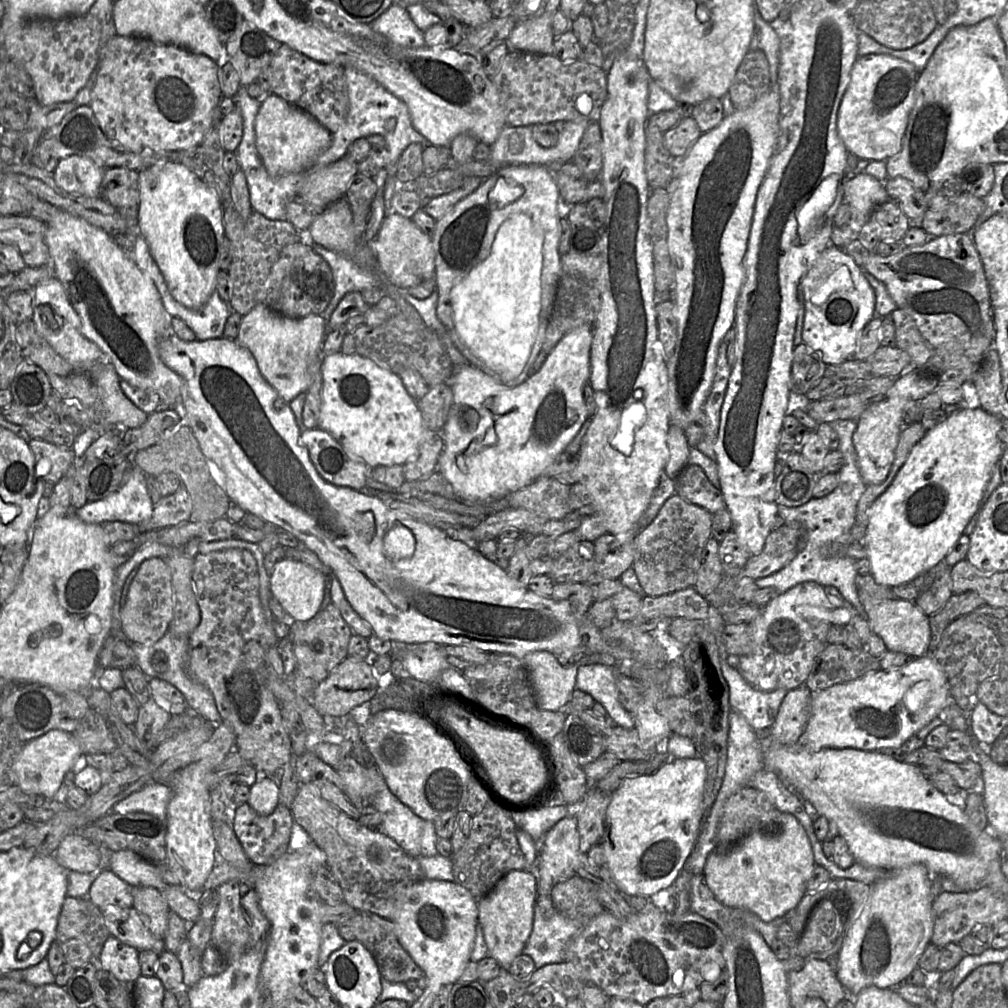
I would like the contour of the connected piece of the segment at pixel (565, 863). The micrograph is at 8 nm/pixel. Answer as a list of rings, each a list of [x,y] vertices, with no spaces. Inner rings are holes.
[[[575,815],[558,821],[541,839],[537,866],[556,882],[577,875],[580,855],[580,836]]]

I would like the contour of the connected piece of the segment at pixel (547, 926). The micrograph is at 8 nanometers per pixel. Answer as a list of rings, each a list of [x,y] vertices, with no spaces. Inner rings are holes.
[[[535,905],[533,929],[522,953],[533,959],[536,969],[563,963],[567,942],[589,921],[587,917],[570,919],[556,910],[550,918],[545,918]]]

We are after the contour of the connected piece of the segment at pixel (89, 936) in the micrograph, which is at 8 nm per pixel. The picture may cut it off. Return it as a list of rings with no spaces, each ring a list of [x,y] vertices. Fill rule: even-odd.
[[[65,898],[56,927],[56,939],[59,942],[73,938],[84,941],[91,950],[91,961],[97,964],[109,936],[103,911],[90,899]]]

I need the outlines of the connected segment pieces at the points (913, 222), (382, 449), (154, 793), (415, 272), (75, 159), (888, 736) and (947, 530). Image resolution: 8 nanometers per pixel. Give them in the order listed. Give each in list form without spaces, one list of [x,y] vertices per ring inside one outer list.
[[[903,177],[888,178],[884,182],[890,198],[899,204],[911,226],[919,226],[928,210],[926,194]]]
[[[335,353],[321,366],[322,404],[318,428],[329,433],[347,455],[368,468],[415,460],[425,438],[421,412],[400,377],[361,356]]]
[[[148,784],[139,791],[131,794],[116,803],[112,813],[128,814],[143,812],[157,817],[162,822],[167,822],[167,807],[172,797],[169,784]]]
[[[389,212],[375,239],[367,242],[377,260],[377,267],[388,281],[400,289],[408,289],[435,277],[435,253],[432,239],[412,219]]]
[[[71,155],[59,159],[52,176],[56,185],[69,194],[100,197],[103,173],[104,168],[93,160]]]
[[[925,655],[911,659],[899,668],[879,668],[854,680],[813,692],[801,742],[812,751],[824,748],[865,751],[897,748],[939,717],[949,703],[948,678],[937,663]]]
[[[981,407],[973,410],[958,408],[941,424],[929,429],[911,449],[890,486],[868,510],[865,549],[870,561],[870,574],[878,585],[895,587],[911,582],[944,562],[972,516],[981,508],[980,502],[993,468],[1003,454],[997,437],[1001,428],[1001,417]]]

